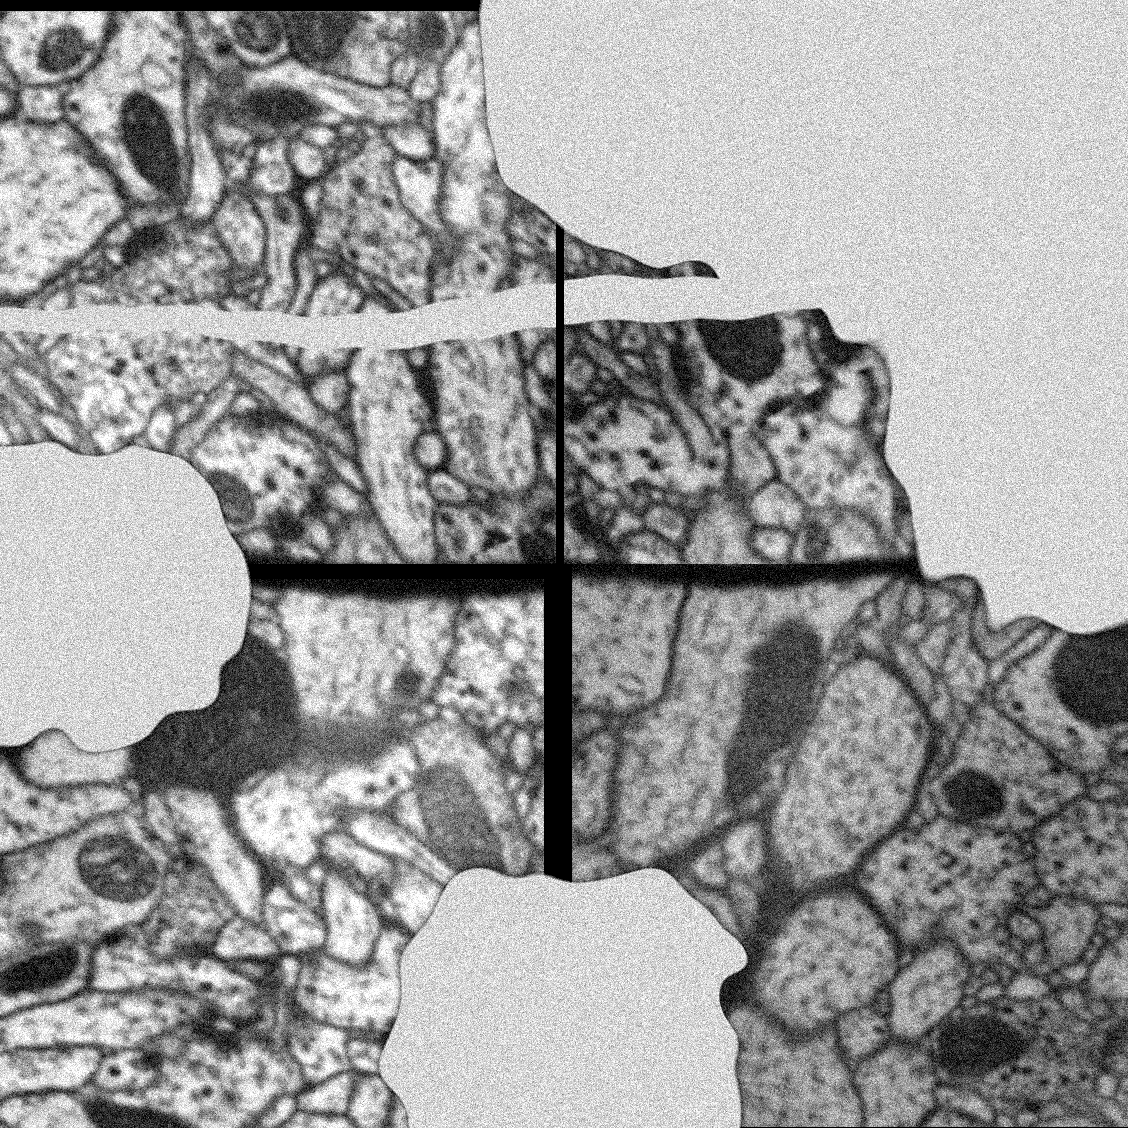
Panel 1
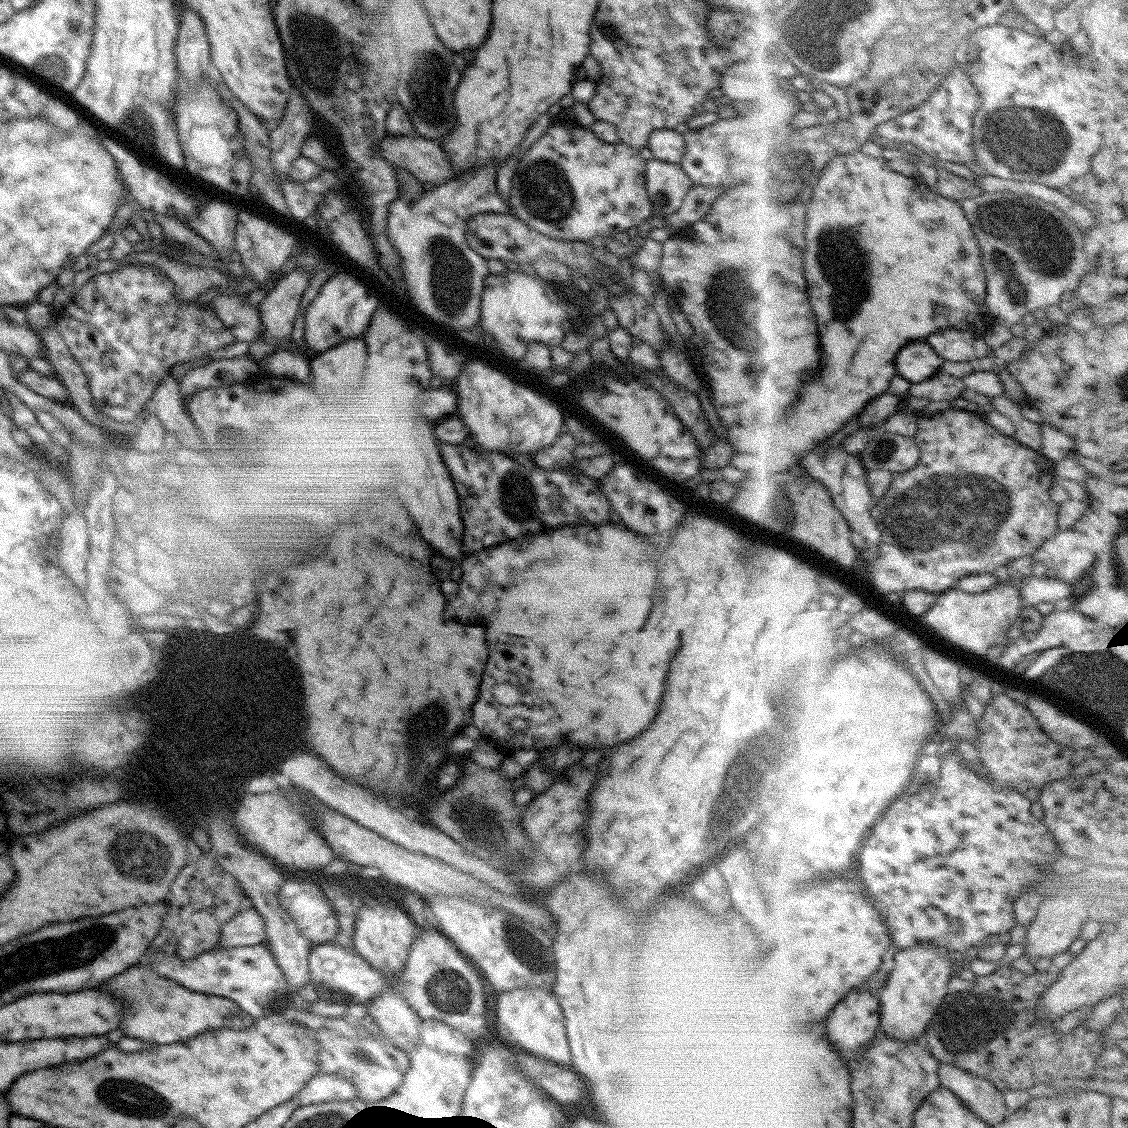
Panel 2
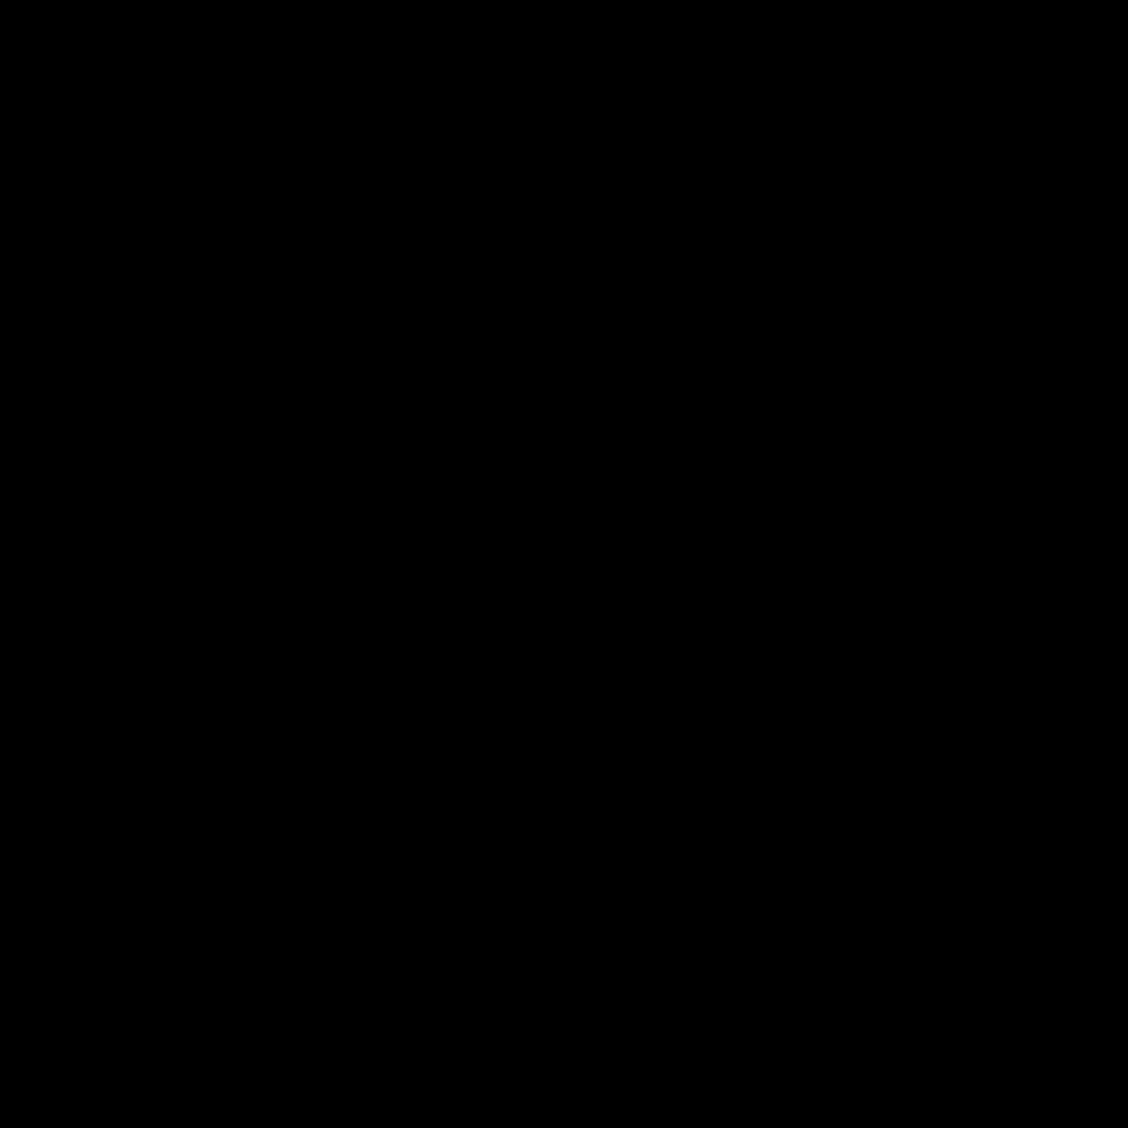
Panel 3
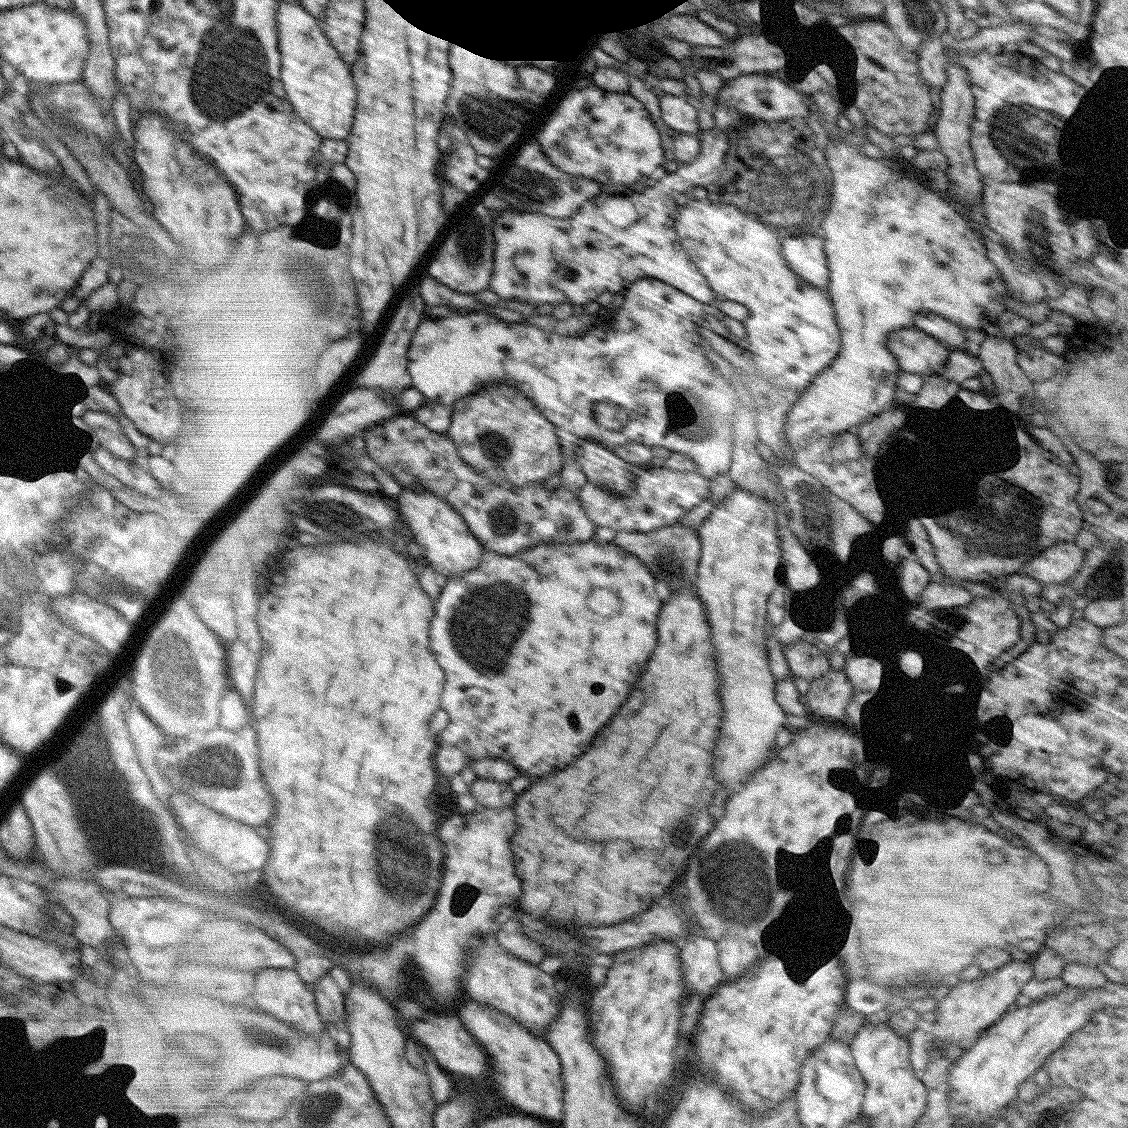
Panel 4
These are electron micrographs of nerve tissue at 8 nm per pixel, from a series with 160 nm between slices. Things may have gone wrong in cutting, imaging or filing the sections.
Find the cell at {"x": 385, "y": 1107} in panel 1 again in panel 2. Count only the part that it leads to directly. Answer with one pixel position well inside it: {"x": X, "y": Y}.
{"x": 377, "y": 1069}

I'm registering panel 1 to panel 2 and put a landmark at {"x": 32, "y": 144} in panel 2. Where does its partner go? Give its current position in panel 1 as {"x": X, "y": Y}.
{"x": 16, "y": 159}

